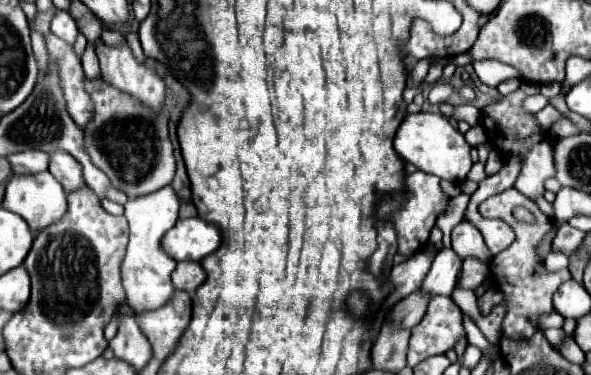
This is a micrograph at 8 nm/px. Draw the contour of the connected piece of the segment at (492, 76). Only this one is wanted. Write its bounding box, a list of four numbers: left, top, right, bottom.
[473,61,523,87]

